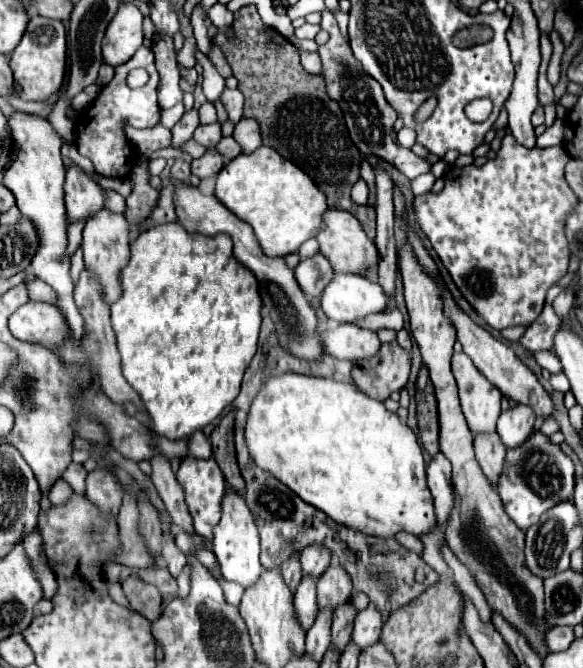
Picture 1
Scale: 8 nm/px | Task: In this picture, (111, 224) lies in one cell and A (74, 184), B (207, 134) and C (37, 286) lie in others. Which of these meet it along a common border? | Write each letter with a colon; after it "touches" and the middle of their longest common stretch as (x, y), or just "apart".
A: touches (94, 213)
B: apart
C: apart

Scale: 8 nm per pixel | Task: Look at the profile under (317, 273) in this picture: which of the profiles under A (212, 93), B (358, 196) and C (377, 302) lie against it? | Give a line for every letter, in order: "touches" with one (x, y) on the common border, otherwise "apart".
A: apart
B: apart
C: touches (326, 285)

